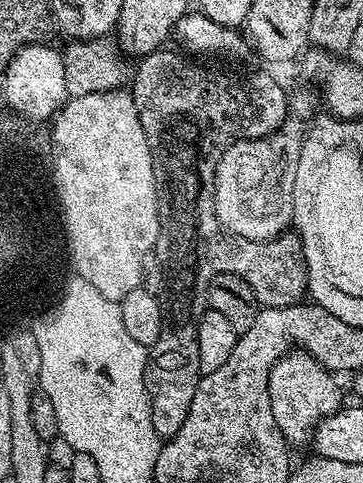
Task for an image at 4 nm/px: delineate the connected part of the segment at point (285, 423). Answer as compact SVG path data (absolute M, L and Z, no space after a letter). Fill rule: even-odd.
M287 351L269 371L269 399L273 407L275 426L292 446L299 445L303 436L344 404L343 393L335 382L336 374L326 369L317 359L302 351Z

